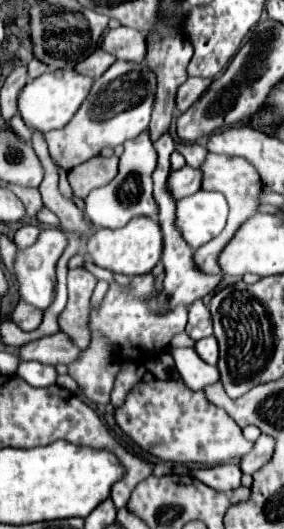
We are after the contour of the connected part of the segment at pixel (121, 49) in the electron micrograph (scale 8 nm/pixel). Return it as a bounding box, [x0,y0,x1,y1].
[101,26,147,62]

